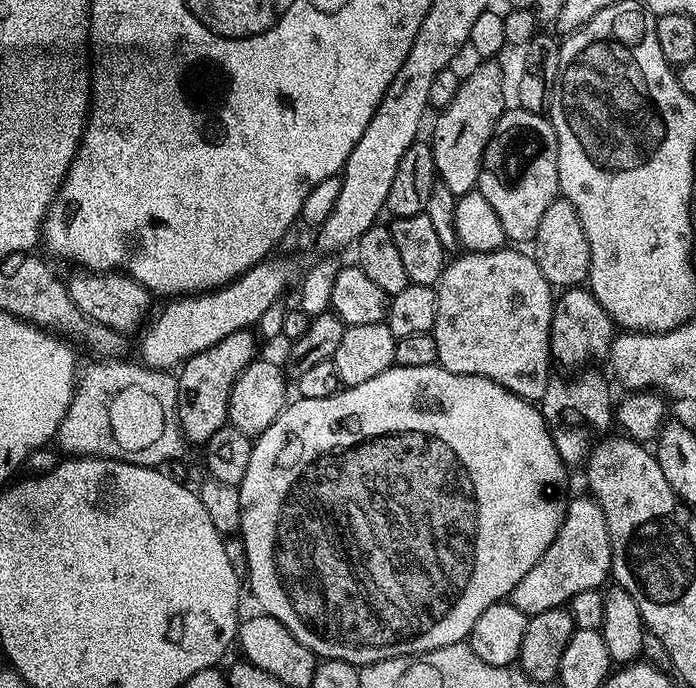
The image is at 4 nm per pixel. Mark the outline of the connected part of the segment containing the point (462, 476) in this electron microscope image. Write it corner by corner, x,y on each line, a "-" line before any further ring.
437,363
430,366
393,366
382,374
378,374
378,378
370,378
370,382
362,382
362,386
344,388
330,398
293,399
284,405
284,409
278,414
278,418
274,418
272,425
261,436
255,437
250,463
246,466
246,478
242,478
242,482
238,485
240,490
240,531
238,535
245,542
246,562
248,563
247,587
248,584
252,587
252,596
260,603
259,611
263,615
276,615
278,622
282,622
286,630
290,630
290,634
307,638
313,645
321,644
325,648
322,656
326,660
345,660
351,664
363,666
395,656
417,656
420,652
429,652
435,648
467,641
472,635
474,622
478,622
478,614
482,614
486,606
501,603
505,598
511,597
514,586
518,586
518,582
522,582
522,578
530,574
530,566
538,563
542,554
546,554
550,542
554,542
560,529
560,523
564,521
566,507
565,501
563,499
560,501
560,483
564,480
564,472
566,472
566,465
562,462
558,450
554,450
554,442
550,438
550,430
546,426
544,415
533,401
523,400
521,396
490,378
454,374

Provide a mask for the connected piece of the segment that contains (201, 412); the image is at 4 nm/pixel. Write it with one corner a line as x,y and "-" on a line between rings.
248,330
230,334
222,338
222,342
194,354
179,369
176,376
176,419
189,445
207,444
219,428
228,424
228,399
234,382
238,374
242,374
242,370
246,370
246,366
250,366
258,356
257,337
252,337
252,334

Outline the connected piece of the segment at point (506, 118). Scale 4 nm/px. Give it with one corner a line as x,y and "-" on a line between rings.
519,106
509,107
500,115
484,151
478,190
482,198
494,206
494,214
498,214
498,222
502,222
502,230
509,241
535,241
542,214
546,214
550,202
560,196
558,142
547,115
527,112

